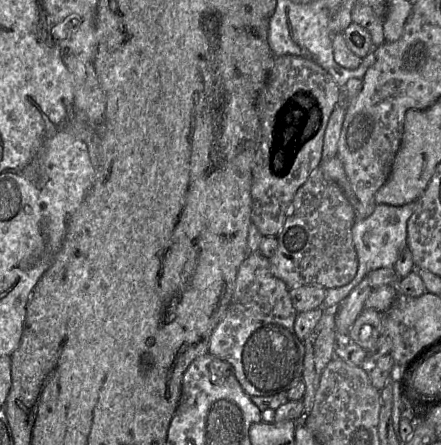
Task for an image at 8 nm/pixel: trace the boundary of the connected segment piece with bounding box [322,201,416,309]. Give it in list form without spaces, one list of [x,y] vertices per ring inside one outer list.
[[[416,201],[402,206],[377,204],[370,216],[355,221],[352,234],[353,243],[358,257],[358,270],[354,279],[347,285],[326,289],[323,303],[324,309],[336,309],[349,293],[362,281],[366,275],[379,268],[394,267],[400,253],[407,246],[408,221],[416,210]]]

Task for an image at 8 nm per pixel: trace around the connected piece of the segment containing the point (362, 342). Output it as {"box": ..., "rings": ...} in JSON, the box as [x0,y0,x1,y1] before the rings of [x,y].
{"box":[348,308,382,351],"rings":[[[364,308],[351,327],[348,338],[366,351],[373,349],[382,335],[381,314],[375,309]]]}

